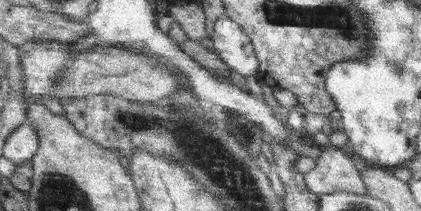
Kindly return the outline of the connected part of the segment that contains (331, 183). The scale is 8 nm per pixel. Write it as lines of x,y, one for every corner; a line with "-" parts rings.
336,147
322,148
316,166
304,173
306,188
314,194
349,192
368,195
367,186
362,183
354,162

